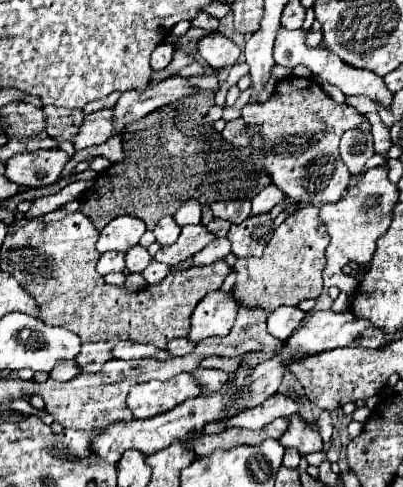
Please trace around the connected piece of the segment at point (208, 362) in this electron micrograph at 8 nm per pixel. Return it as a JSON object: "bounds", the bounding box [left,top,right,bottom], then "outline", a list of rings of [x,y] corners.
{"bounds":[200,357,243,373],"outline":[[[209,357],[201,362],[200,367],[214,368],[223,370],[226,373],[237,370],[243,362],[241,357],[237,358],[221,358],[221,357]]]}

